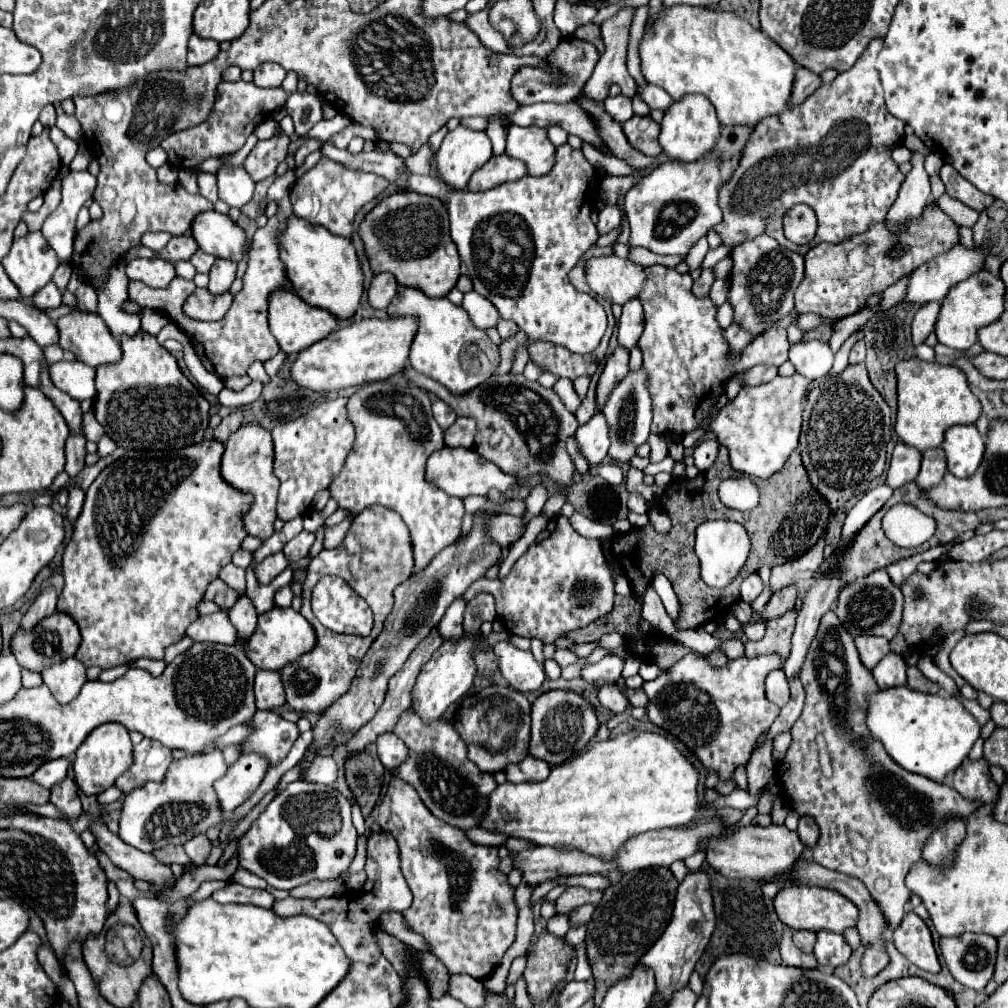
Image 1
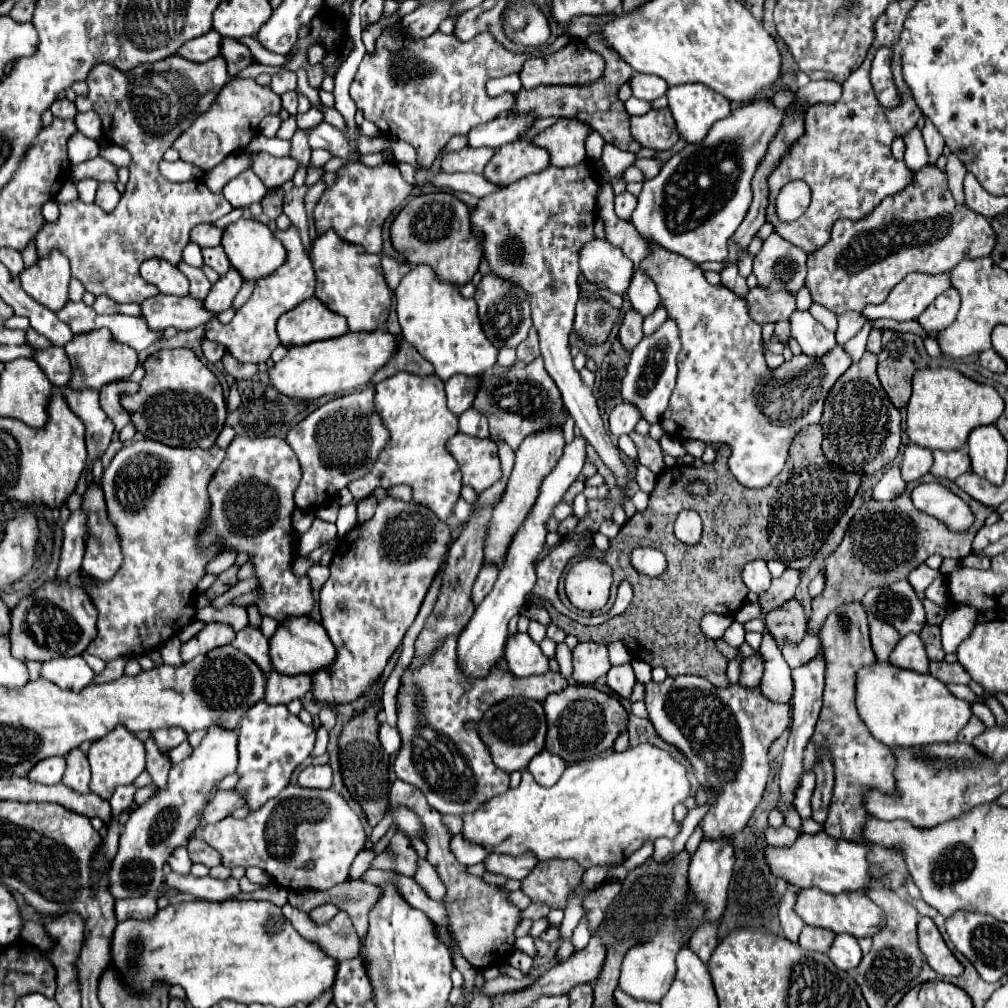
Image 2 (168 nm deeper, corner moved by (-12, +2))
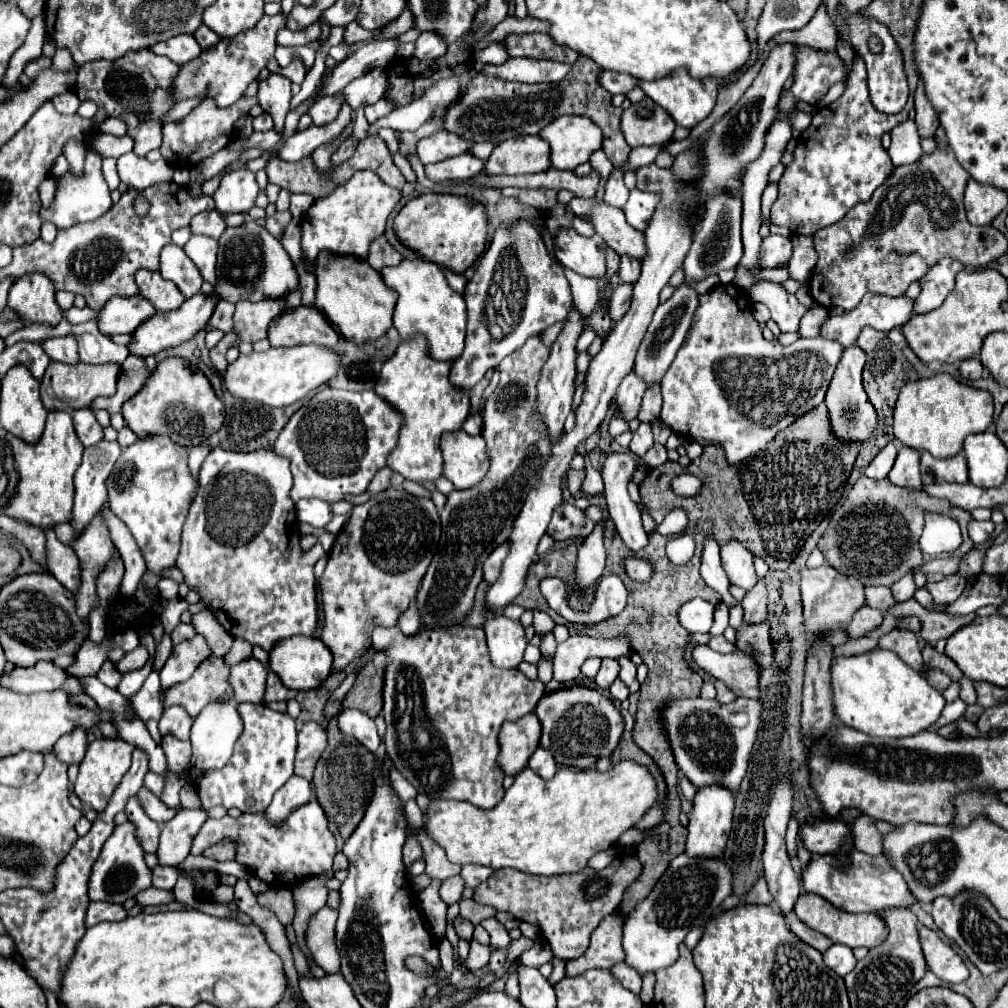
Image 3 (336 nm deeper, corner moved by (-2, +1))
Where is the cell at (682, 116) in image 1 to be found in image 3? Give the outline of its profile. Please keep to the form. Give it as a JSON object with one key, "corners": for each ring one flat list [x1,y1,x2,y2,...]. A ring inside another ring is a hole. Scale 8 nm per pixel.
{"corners":[[676,71,670,75,670,79,656,79,656,81,640,81,640,87,644,93,654,99,680,127,694,129,700,121,704,121,716,103,716,93,718,93,718,83,710,83,710,79,692,79,684,71]]}

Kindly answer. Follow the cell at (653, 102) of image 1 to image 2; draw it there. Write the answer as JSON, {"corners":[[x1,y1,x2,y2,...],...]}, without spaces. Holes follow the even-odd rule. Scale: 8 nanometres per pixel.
{"corners":[[634,74,630,78,630,86,632,86,632,94,636,98,648,100,648,102,664,96,666,90,668,90,668,84,664,80,656,78,656,76,650,76,650,74]]}

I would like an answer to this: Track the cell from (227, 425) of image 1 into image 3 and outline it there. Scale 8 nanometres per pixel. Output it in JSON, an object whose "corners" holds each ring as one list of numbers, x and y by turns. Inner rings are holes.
{"corners":[[198,445,198,447,190,447,190,471,194,477,198,477,198,469,202,465,202,461,206,459,206,455,210,453,210,445]]}

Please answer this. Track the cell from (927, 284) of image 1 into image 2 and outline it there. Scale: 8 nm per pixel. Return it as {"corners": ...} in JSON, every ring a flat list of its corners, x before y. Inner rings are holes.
{"corners":[[948,272,936,274,936,276,910,274,898,286,892,288,892,292,882,304,866,306,862,310,862,316,868,322,880,320,880,318,896,320,896,322,916,320,922,314,922,310,928,308,928,304,932,304,932,300,936,300,936,296,940,296,950,286,952,284,948,278]]}

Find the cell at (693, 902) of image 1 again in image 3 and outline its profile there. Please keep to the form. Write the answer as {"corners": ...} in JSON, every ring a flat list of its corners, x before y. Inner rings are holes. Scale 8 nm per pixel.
{"corners":[[704,787,702,791,698,791,688,823,686,855,700,859,720,859,732,827,732,811,734,811,734,797,724,787]]}

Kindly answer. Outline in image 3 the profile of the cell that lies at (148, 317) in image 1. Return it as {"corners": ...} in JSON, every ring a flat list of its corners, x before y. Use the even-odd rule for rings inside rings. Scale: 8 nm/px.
{"corners":[[70,307,68,311,64,311,64,317,70,317,70,321,72,321,74,325,86,323,86,321,90,321,90,319,96,319,96,315,98,315,98,311,92,311,90,307,84,307,84,309]]}

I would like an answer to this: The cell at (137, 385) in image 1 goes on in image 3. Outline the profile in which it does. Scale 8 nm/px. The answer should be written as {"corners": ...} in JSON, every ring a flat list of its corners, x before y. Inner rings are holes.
{"corners":[[166,357,156,365,144,387,122,407,126,425,138,437,168,435,174,443,192,447,204,443,224,423,224,403,216,397,206,375,182,357]]}

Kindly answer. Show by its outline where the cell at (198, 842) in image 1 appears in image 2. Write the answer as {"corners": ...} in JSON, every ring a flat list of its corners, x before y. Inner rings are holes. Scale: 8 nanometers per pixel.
{"corners":[[298,784,286,786,276,798,270,798,260,810,244,820,232,816,208,824,202,840,216,848,228,868,258,866,286,890,328,890,348,878,354,856,366,844,366,832,358,816,334,790,308,790],[268,820,268,844,266,844]]}

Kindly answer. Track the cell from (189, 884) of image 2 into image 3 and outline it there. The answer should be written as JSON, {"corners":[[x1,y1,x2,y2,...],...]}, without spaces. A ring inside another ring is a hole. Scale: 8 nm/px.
{"corners":[[158,865,158,867,152,869,152,885,158,887,158,889,172,891,174,885,176,885,176,879,178,879,178,869,176,867]]}

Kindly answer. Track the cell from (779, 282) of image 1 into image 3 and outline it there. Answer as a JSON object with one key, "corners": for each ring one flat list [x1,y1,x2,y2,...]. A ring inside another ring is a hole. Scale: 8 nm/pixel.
{"corners":[[784,235,766,237,766,267,784,267,792,259,792,241]]}

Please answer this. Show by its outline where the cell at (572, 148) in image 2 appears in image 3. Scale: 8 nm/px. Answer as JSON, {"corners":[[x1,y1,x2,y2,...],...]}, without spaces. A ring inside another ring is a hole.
{"corners":[[558,117,538,133,550,143,550,167,572,171,602,147,602,131,586,117]]}

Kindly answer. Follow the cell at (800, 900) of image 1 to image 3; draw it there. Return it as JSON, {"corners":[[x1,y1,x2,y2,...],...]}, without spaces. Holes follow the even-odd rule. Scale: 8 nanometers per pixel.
{"corners":[[800,893,800,897,796,899,794,905,794,913,796,917,806,923,808,927,812,927,814,931,828,935,832,939,832,943,842,943,848,947,876,947,878,943,882,943,882,939,886,939,886,923,878,913,862,913,862,915,850,915,846,911,838,911,838,907,830,907,830,903,826,903,826,899,818,897,818,895,810,895,810,893]]}

